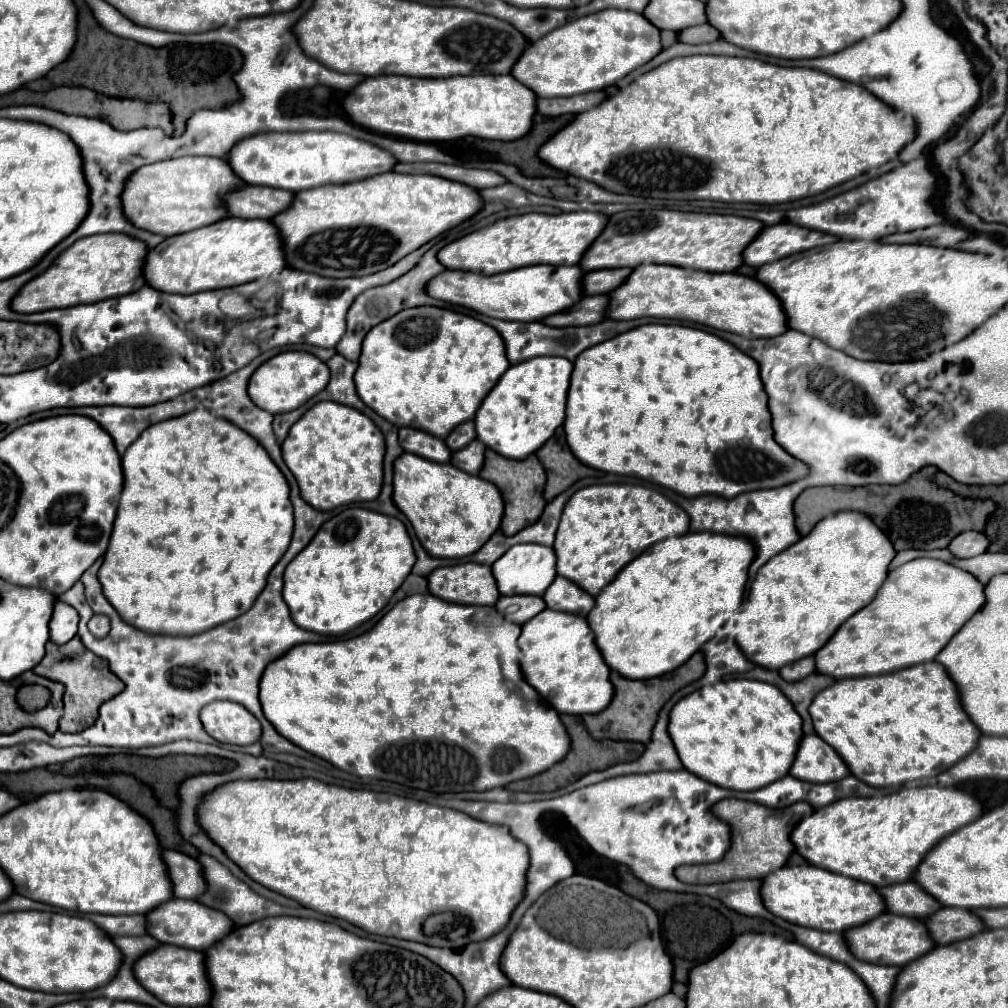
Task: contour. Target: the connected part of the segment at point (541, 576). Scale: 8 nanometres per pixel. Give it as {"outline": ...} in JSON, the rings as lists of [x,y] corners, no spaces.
{"outline":[[[521,543],[509,549],[503,557],[499,557],[493,565],[493,577],[497,579],[497,587],[501,595],[543,595],[545,589],[557,577],[555,571],[555,551],[537,543]]]}

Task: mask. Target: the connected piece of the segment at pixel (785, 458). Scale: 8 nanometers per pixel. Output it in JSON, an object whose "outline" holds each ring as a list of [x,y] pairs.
{"outline":[[[641,325],[585,349],[571,375],[563,427],[567,445],[581,463],[599,471],[637,477],[683,497],[719,495],[733,499],[745,491],[783,487],[807,475],[807,467],[773,439],[757,361],[717,335],[685,325]]]}

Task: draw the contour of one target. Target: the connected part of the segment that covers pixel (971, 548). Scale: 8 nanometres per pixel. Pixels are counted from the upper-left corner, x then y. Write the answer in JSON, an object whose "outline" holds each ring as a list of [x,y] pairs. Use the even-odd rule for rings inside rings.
{"outline":[[[965,531],[965,533],[959,533],[949,545],[947,549],[951,551],[953,557],[959,557],[959,559],[967,559],[967,557],[973,557],[973,555],[981,555],[985,553],[989,541],[983,533],[977,533],[977,531]]]}

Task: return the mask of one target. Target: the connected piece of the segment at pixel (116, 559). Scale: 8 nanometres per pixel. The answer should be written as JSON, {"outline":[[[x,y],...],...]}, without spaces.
{"outline":[[[191,411],[145,429],[145,433],[141,433],[141,437],[137,437],[137,441],[133,441],[133,445],[129,445],[129,449],[123,455],[123,473],[125,487],[121,493],[111,543],[99,569],[103,593],[109,599],[109,603],[119,611],[119,615],[137,629],[165,635],[195,635],[243,615],[255,603],[257,595],[263,591],[269,571],[287,551],[293,533],[293,505],[289,501],[289,483],[281,469],[265,453],[263,445],[253,441],[253,437],[249,437],[243,429],[239,429],[231,421],[225,421],[223,417],[217,417],[215,413]]]}

